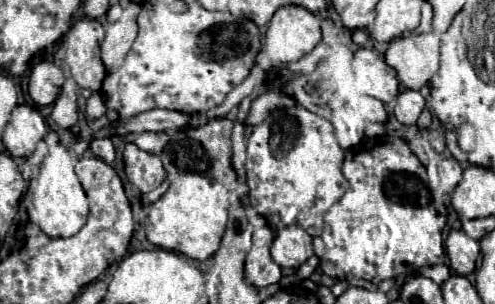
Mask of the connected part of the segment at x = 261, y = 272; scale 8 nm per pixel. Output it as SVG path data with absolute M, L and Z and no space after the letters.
M261 227L253 231L253 247L245 261L245 277L255 287L267 287L279 283L281 279L281 267L269 255L271 243L273 243L273 235L269 227Z

